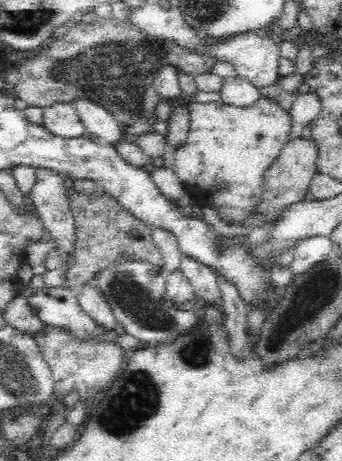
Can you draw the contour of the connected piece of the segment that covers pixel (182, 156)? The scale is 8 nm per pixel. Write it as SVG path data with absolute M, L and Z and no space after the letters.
M264 96L247 109L227 105L222 99L190 103L188 108L189 137L174 152L169 167L184 184L196 188L195 203L215 208L229 224L245 223L249 208L260 194L262 174L289 141L291 117L274 100Z

